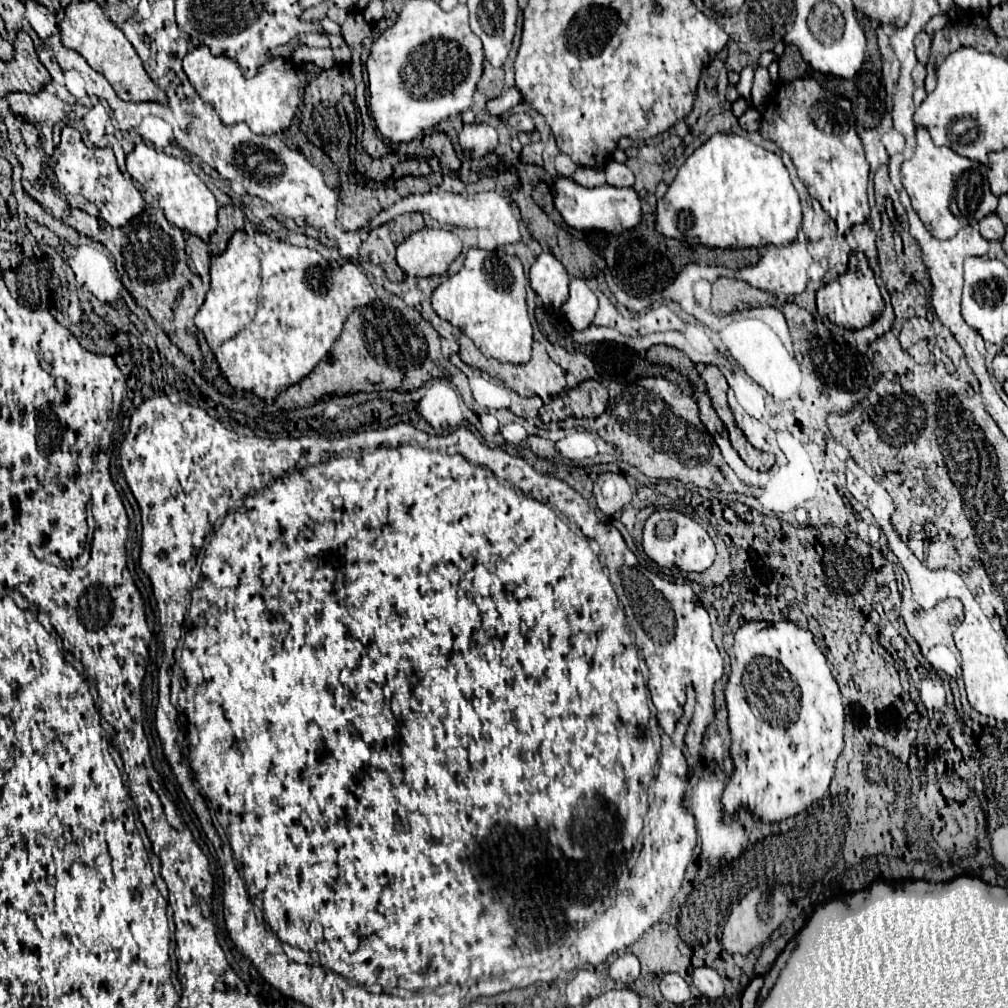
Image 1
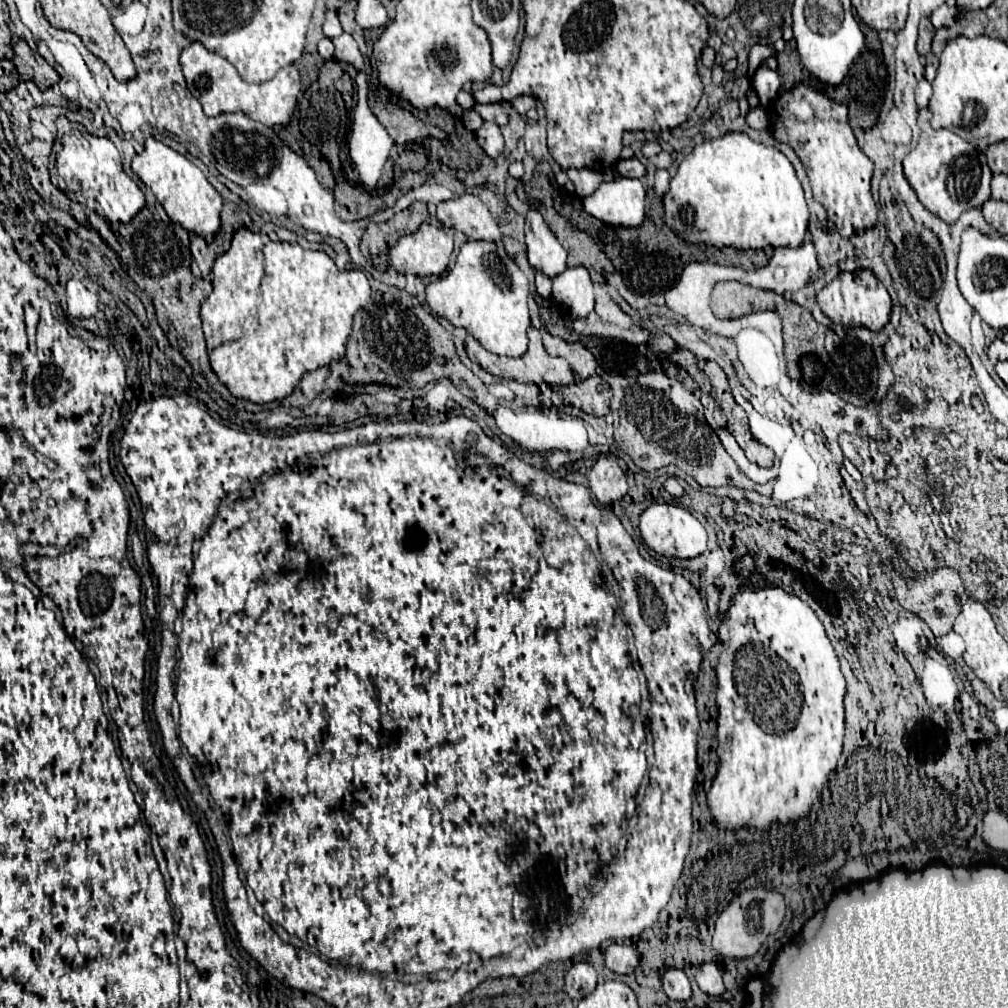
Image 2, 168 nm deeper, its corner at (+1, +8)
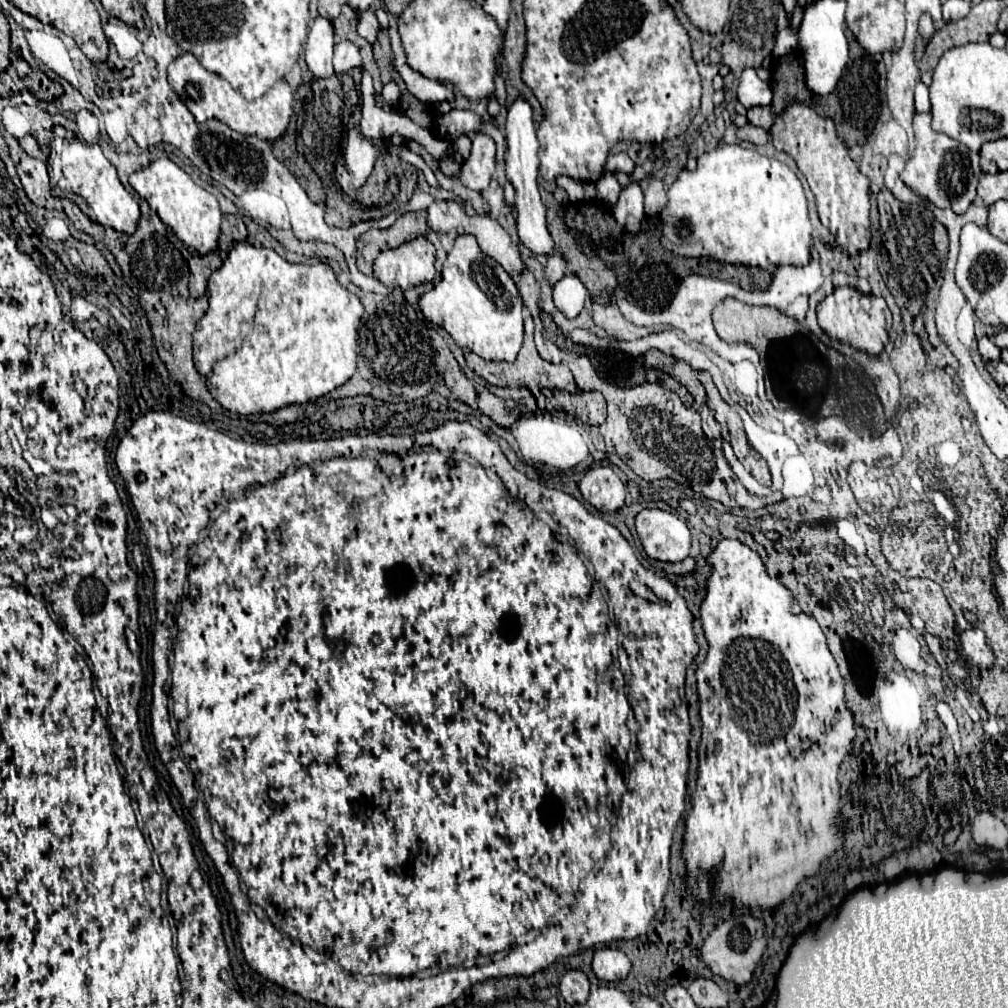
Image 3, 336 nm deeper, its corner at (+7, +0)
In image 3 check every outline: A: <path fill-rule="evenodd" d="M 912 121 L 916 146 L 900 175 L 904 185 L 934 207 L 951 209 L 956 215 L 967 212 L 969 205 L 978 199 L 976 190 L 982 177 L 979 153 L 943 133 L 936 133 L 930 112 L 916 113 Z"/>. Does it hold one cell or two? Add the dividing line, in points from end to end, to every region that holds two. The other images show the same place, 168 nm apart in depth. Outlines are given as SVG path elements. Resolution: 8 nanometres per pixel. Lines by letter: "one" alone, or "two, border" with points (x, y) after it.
A: one

